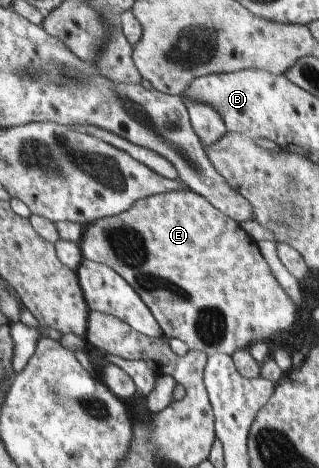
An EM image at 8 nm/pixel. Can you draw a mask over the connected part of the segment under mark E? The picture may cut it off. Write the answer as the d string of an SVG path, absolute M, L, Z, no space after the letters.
M189 189L153 194L117 215L96 219L83 228L78 246L83 258L108 265L135 290L160 325L163 337L177 338L188 349L231 355L258 340L268 342L269 335L288 330L295 321L297 307L273 277L256 242L237 222Z

